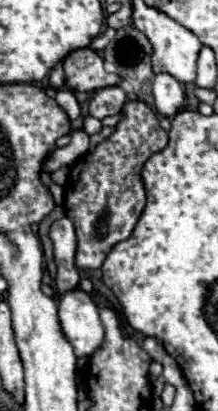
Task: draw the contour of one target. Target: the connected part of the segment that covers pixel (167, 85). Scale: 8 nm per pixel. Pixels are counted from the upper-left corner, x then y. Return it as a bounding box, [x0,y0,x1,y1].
[154,74,184,118]

